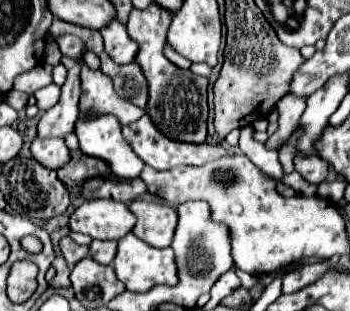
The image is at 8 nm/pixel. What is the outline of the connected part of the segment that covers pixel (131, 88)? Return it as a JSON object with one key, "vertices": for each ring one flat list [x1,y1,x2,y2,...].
{"vertices":[[102,46,94,48,98,50,98,56,102,60,102,72,106,72,114,80,114,88,118,96,130,100,132,104,140,106,146,110,148,104,148,82,142,74,142,68,134,64,116,64]]}

